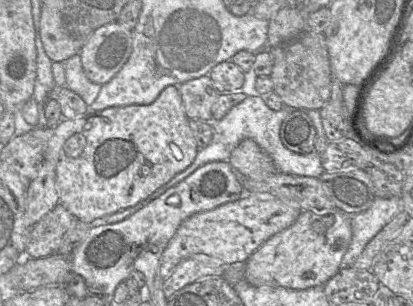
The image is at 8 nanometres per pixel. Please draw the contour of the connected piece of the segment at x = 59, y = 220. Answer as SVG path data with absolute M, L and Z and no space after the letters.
M61 203L56 205L31 230L25 256L43 258L57 253L65 233L78 220Z

